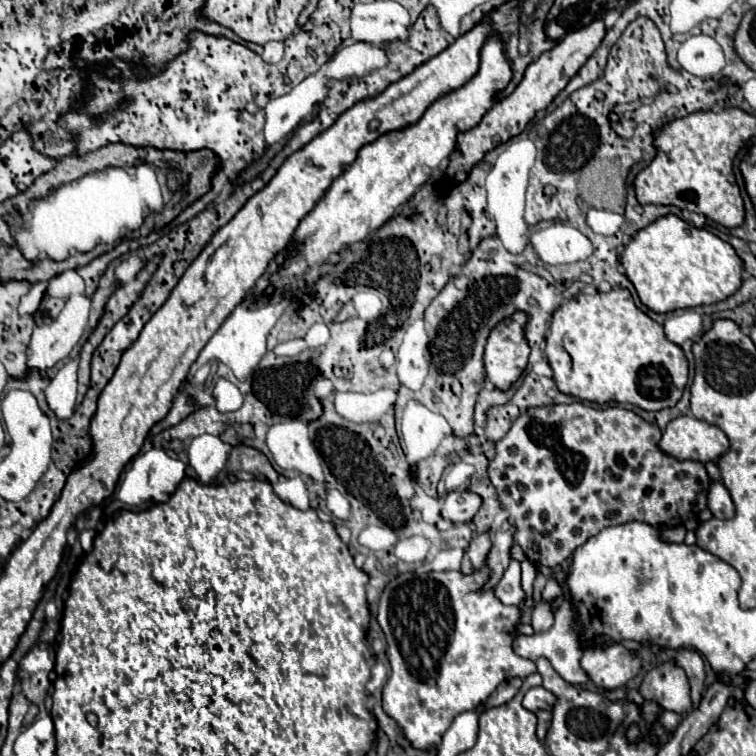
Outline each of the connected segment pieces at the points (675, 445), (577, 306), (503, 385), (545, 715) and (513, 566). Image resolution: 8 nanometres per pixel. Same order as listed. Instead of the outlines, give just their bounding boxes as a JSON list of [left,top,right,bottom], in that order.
[[660,415,730,463],[546,289,688,411],[484,311,530,391],[536,711,552,743],[494,561,524,605]]

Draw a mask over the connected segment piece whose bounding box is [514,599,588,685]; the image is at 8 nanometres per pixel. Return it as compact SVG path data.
M568 599L556 611L556 621L554 621L554 625L548 631L540 631L540 633L532 633L532 635L518 635L514 639L514 651L520 657L532 659L532 661L540 659L540 657L546 657L552 663L552 667L556 669L556 673L564 681L568 681L570 685L580 685L580 683L586 683L588 681L586 673L580 667L582 647L578 643L578 633L576 633L576 613L572 613L572 603Z

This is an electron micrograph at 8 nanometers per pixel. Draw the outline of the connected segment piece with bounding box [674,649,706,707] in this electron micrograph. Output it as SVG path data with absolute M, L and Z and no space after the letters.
M678 649L674 659L688 675L690 689L692 689L692 705L696 707L700 703L702 691L704 691L704 679L706 679L704 661L696 649Z

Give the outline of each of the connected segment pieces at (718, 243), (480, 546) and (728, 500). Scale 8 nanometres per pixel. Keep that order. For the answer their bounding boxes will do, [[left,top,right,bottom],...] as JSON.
[[620,215,742,313],[462,533,490,575],[708,483,736,519]]

